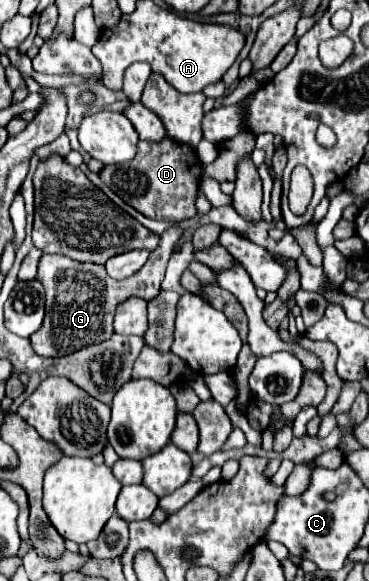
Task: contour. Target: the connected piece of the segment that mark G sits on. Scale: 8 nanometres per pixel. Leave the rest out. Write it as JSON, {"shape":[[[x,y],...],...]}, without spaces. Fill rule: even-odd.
{"shape":[[[178,225],[168,227],[168,231],[162,233],[158,249],[150,253],[144,267],[124,281],[112,281],[106,275],[104,265],[78,263],[66,259],[64,255],[42,255],[36,279],[44,285],[46,291],[46,319],[42,327],[30,337],[34,351],[42,357],[60,357],[110,339],[110,335],[114,333],[112,319],[116,305],[120,303],[120,295],[122,299],[128,297],[142,297],[146,301],[154,299],[160,293],[160,283],[164,279],[166,263],[172,255],[172,245],[180,237],[182,229]]]}

